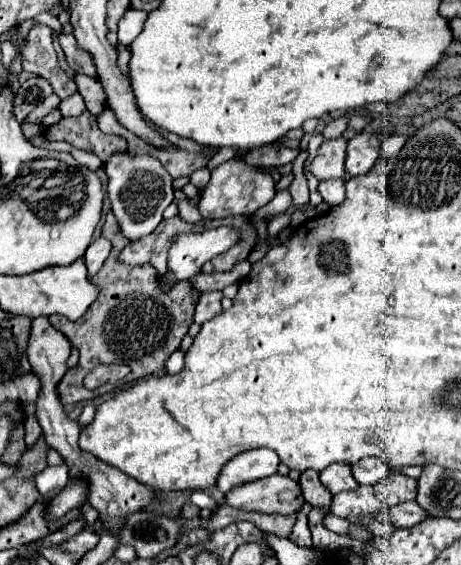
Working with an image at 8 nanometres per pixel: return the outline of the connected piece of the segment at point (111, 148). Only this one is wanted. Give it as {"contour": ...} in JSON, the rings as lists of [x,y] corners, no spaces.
{"contour":[[[87,110],[77,118],[61,118],[59,124],[53,124],[45,130],[45,138],[63,140],[79,150],[93,152],[101,162],[107,162],[111,154],[127,150],[127,140],[123,136],[103,134],[97,128],[97,116]]]}

